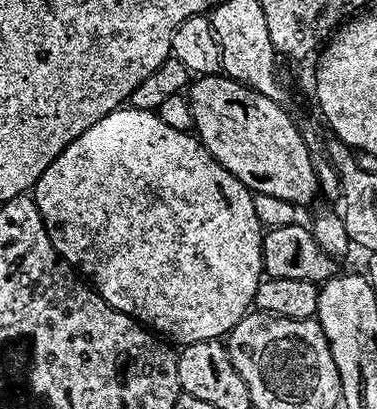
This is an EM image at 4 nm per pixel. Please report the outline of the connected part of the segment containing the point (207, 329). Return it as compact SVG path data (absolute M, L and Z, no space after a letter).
M124 106L105 114L101 122L93 122L85 134L81 134L52 162L41 174L33 189L33 199L43 219L43 229L49 234L52 246L66 264L71 265L80 277L86 278L91 287L99 293L109 306L124 312L148 329L154 330L168 341L175 340L178 345L192 344L202 340L217 340L226 337L231 327L252 307L255 291L264 279L263 233L265 231L257 218L255 196L250 188L238 180L221 162L209 154L199 137L190 131L173 130L158 114L158 111L137 110Z

